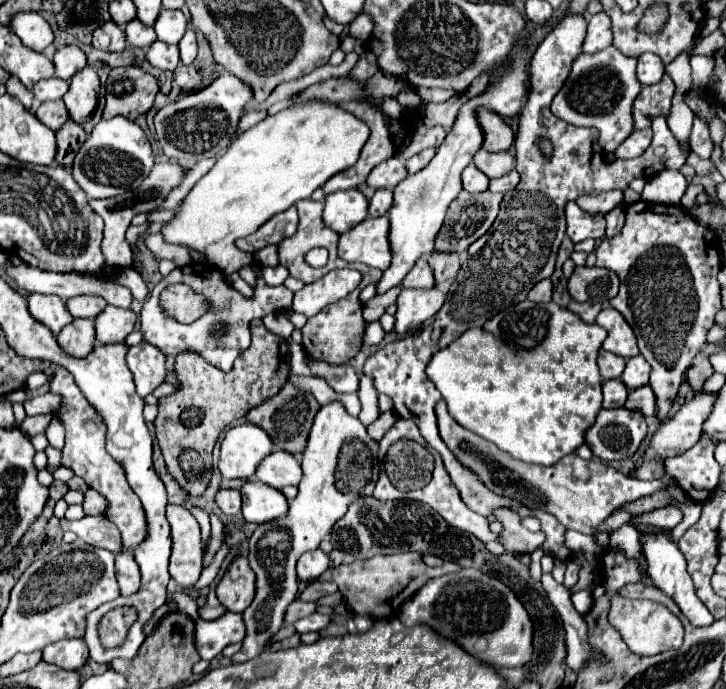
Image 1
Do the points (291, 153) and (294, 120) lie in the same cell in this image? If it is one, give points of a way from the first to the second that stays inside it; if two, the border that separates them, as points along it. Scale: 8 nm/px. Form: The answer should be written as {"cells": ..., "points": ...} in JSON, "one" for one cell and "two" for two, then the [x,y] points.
{"cells":"one","points":[[279,136]]}

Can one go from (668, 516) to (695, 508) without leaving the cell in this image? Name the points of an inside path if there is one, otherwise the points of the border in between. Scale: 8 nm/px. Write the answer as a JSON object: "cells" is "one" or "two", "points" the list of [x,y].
{"cells":"two","points":[[670,504],[671,506],[677,507],[683,512],[682,521],[674,529],[672,529],[670,533]]}

